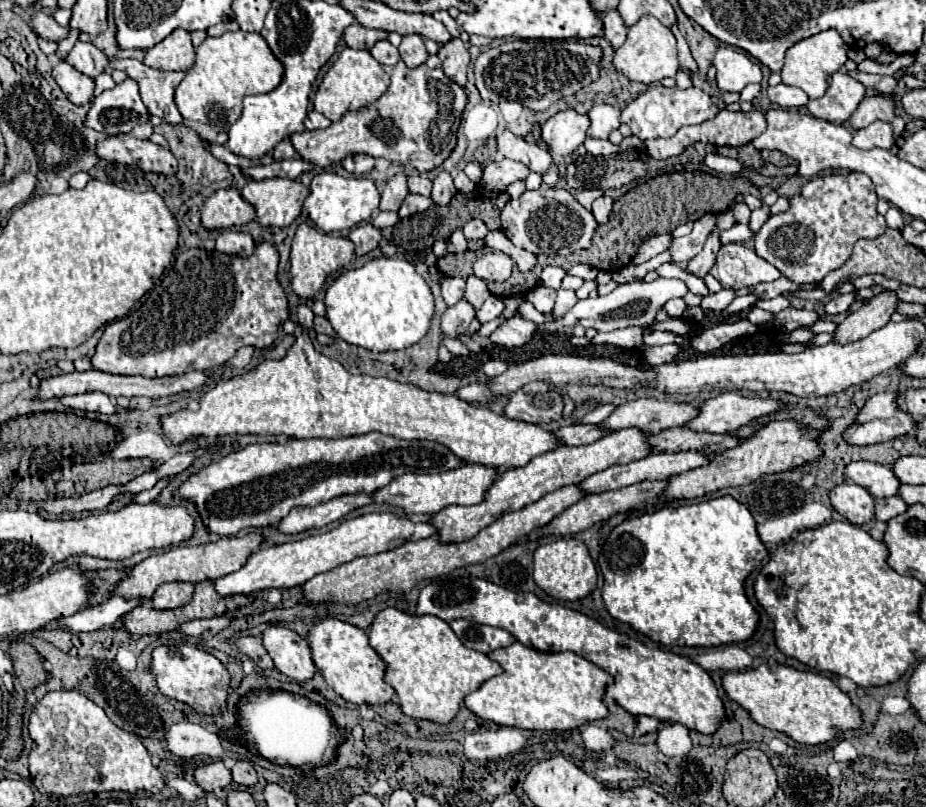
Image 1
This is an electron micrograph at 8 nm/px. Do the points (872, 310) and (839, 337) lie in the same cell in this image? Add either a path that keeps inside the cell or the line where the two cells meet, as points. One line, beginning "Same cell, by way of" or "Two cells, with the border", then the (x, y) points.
Same cell, by way of (856, 323)

